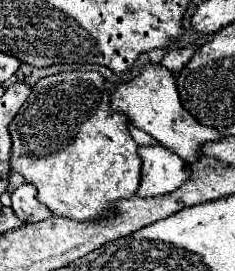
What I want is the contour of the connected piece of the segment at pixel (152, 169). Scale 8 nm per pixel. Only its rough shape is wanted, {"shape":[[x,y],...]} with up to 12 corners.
{"shape":[[139,146],[139,196],[161,196],[191,166],[163,146]]}

